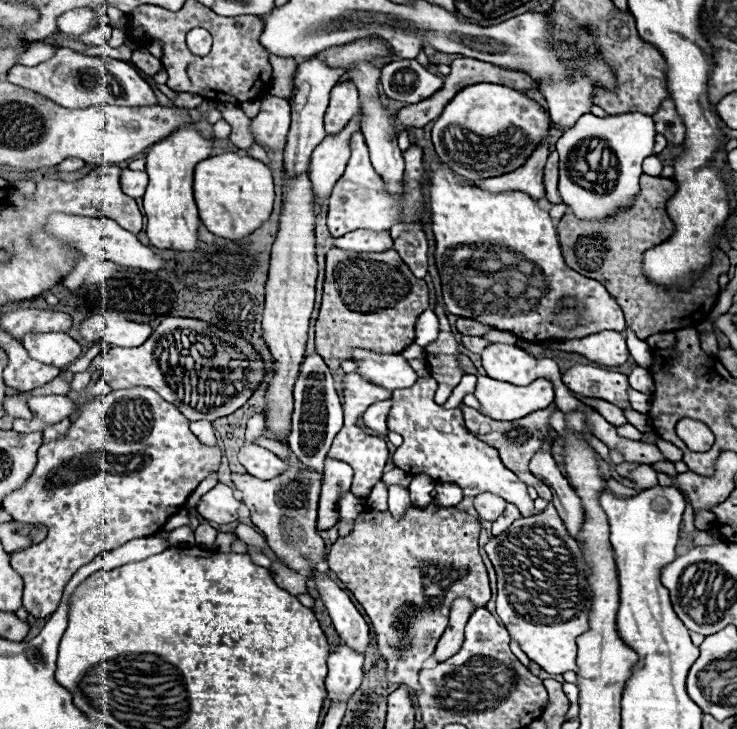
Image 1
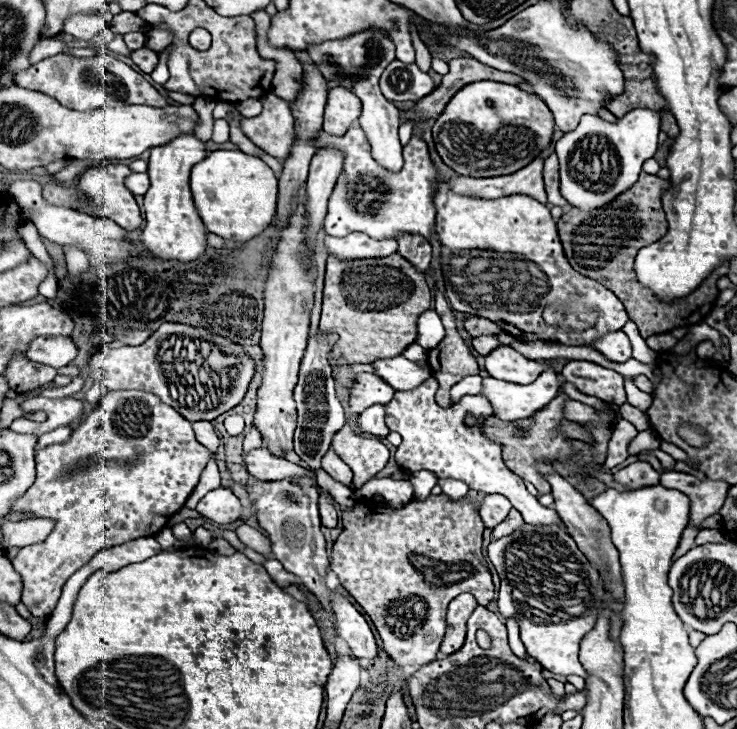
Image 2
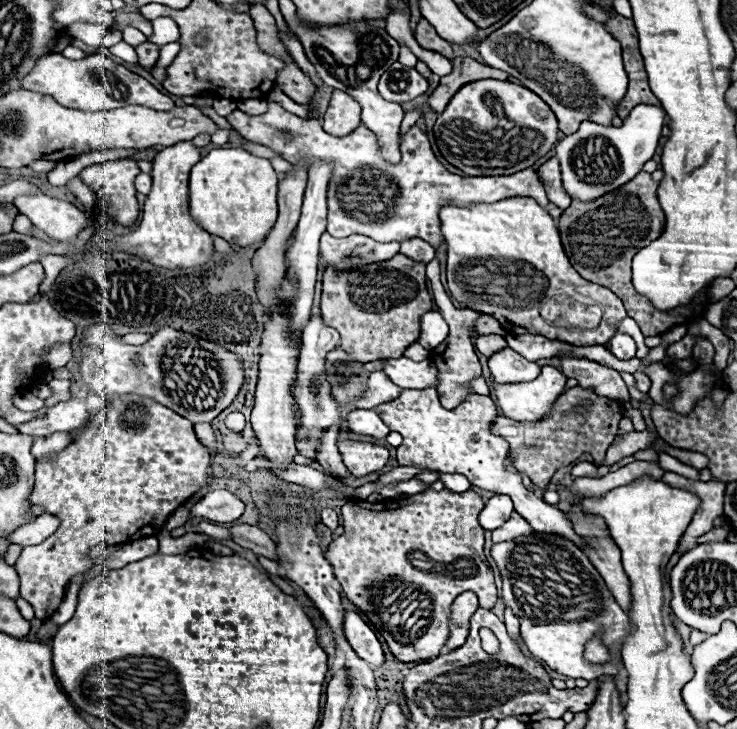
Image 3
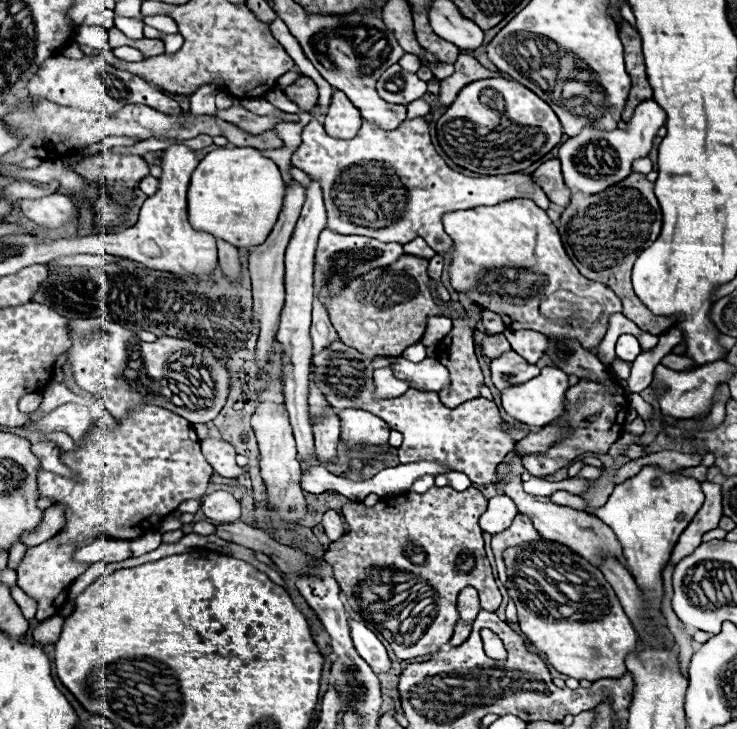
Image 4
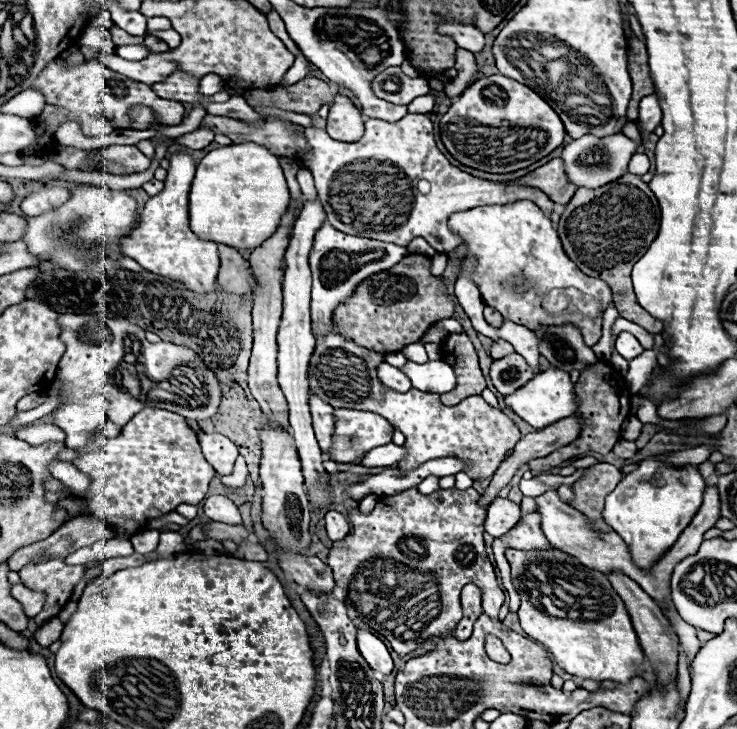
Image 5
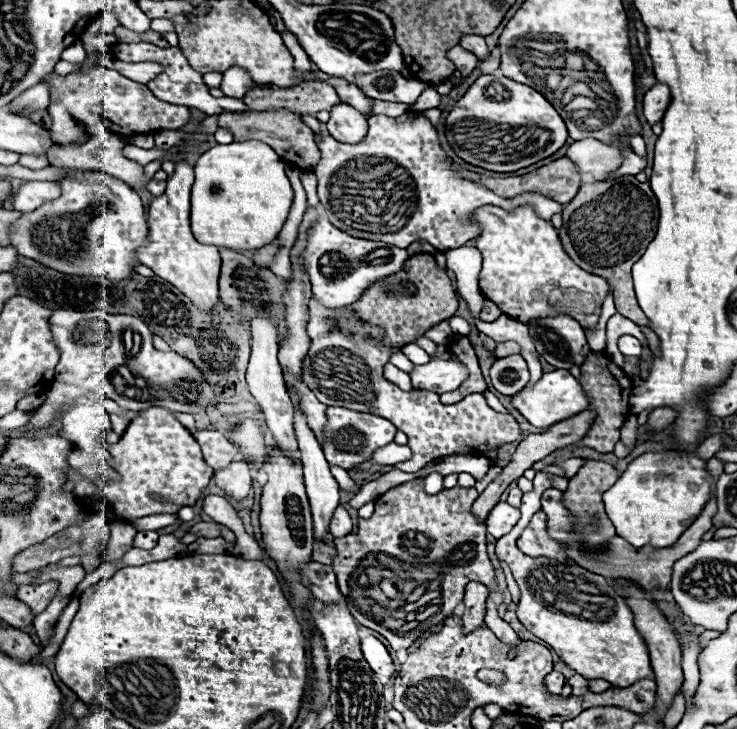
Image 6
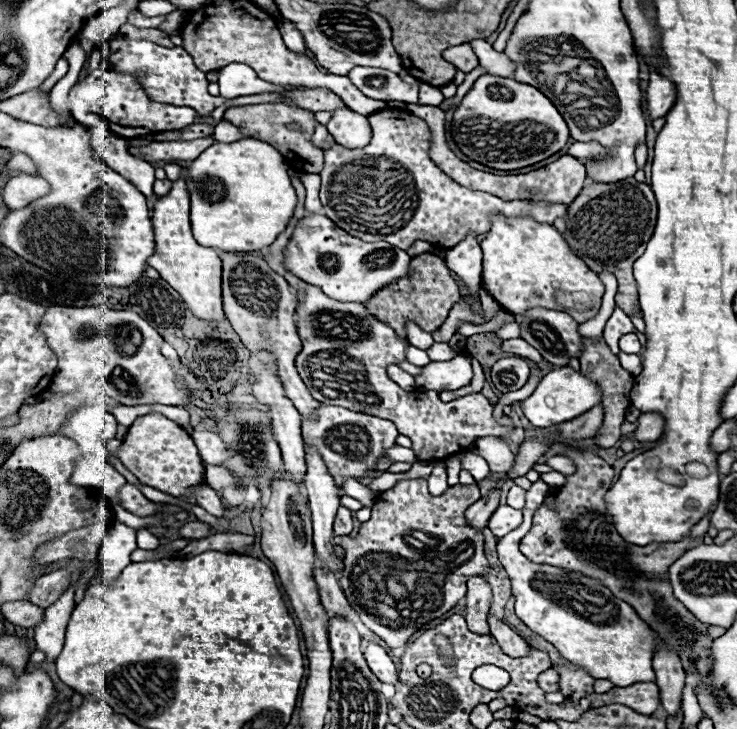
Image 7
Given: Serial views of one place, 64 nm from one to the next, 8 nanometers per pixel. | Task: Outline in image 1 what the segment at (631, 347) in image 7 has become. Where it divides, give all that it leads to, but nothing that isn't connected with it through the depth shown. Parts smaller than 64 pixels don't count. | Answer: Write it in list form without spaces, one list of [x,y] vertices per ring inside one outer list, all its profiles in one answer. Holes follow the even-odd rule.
[[[604,330],[598,334],[590,334],[580,340],[552,340],[544,342],[552,350],[576,352],[600,366],[622,366],[628,360],[626,340],[620,332]]]

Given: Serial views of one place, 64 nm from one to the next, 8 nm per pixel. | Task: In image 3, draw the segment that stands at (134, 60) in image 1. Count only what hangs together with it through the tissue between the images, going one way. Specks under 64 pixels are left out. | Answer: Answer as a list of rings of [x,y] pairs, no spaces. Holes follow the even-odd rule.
[[[144,42],[140,46],[136,46],[136,52],[138,54],[138,64],[147,71],[152,70],[152,66],[156,64],[158,60],[158,46],[156,44],[150,44],[150,42]]]

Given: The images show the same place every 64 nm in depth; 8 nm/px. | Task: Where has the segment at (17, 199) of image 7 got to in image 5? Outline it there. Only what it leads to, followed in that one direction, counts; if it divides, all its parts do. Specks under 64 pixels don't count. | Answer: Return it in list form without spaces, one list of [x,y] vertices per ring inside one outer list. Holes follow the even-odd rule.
[[[42,186],[42,188],[36,188],[32,194],[28,194],[20,208],[26,216],[40,216],[52,208],[58,208],[60,204],[68,202],[68,196],[70,192],[66,188],[58,188],[58,186]]]

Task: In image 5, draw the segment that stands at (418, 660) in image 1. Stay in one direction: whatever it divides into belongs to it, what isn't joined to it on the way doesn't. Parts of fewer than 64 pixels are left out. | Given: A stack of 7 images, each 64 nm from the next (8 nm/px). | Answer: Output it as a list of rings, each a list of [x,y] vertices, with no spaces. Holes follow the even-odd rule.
[[[416,488],[404,490],[400,494],[394,496],[382,496],[376,504],[376,508],[370,514],[362,514],[358,508],[348,510],[348,522],[352,526],[352,532],[340,540],[334,542],[326,564],[332,566],[334,570],[334,580],[340,588],[344,588],[344,592],[348,592],[348,580],[352,580],[352,576],[356,576],[356,572],[360,572],[360,564],[364,564],[364,560],[376,560],[376,556],[384,556],[384,560],[396,560],[408,568],[416,568],[418,572],[432,572],[432,576],[436,576],[436,584],[440,584],[440,616],[436,616],[436,620],[432,620],[432,624],[428,624],[428,628],[424,628],[424,632],[418,633],[416,640],[402,642],[389,630],[384,630],[382,626],[378,626],[375,622],[370,622],[372,629],[376,628],[378,633],[382,632],[386,639],[390,642],[393,650],[399,655],[407,655],[414,652],[416,648],[420,648],[424,642],[436,642],[444,636],[448,636],[454,626],[458,624],[458,600],[460,600],[460,590],[466,584],[476,584],[482,590],[482,606],[484,612],[492,618],[498,618],[498,610],[504,604],[504,592],[500,590],[498,582],[496,582],[496,574],[494,568],[490,564],[490,560],[486,558],[486,550],[484,550],[484,508],[480,508],[480,494],[474,488],[468,490],[456,490],[456,488],[448,488],[448,490],[436,490],[432,494],[420,494]]]

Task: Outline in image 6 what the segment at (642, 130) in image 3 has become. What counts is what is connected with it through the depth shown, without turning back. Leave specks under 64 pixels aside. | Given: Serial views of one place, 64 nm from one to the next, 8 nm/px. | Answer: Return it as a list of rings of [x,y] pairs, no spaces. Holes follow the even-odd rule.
[[[656,82],[652,90],[648,90],[644,94],[644,100],[642,100],[642,112],[644,112],[644,118],[650,126],[658,124],[666,112],[666,106],[670,102],[670,94],[668,94],[668,86]],[[584,138],[568,146],[566,158],[576,164],[578,172],[590,174],[596,182],[604,182],[612,176],[612,172],[616,172],[616,168],[620,168],[622,150],[624,144],[620,138],[610,144],[596,138]]]

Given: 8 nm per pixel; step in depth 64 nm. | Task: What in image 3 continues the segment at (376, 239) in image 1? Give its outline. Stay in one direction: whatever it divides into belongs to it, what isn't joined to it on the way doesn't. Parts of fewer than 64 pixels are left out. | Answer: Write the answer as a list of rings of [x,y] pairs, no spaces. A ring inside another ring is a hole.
[[[328,232],[320,238],[320,252],[326,266],[336,266],[338,270],[352,270],[362,264],[390,260],[400,252],[398,242],[376,242],[368,236],[352,234],[348,238],[334,238]]]

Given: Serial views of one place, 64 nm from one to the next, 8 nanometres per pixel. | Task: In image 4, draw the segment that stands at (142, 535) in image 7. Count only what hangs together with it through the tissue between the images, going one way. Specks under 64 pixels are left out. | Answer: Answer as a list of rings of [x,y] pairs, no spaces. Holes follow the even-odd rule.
[[[150,532],[142,538],[136,538],[130,542],[130,558],[138,558],[138,556],[144,556],[152,550],[156,550],[162,542],[162,534],[160,532]]]

